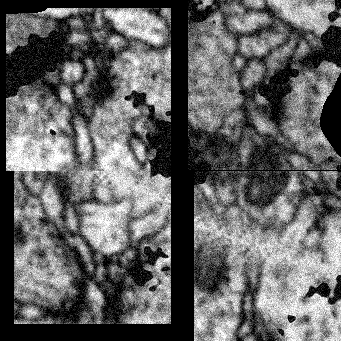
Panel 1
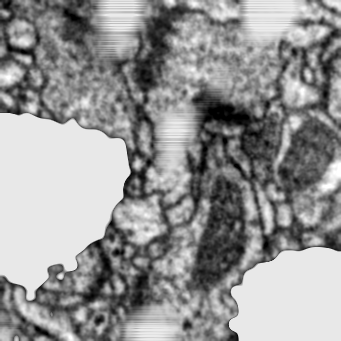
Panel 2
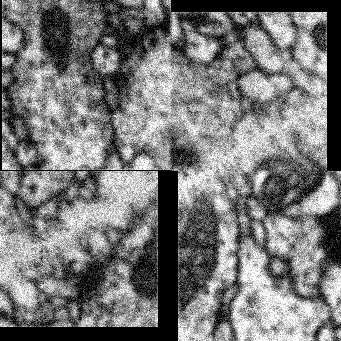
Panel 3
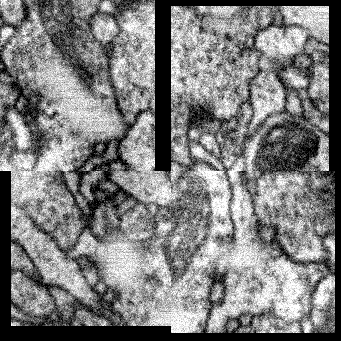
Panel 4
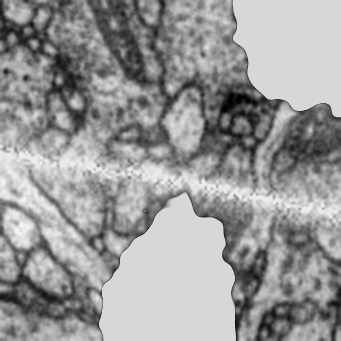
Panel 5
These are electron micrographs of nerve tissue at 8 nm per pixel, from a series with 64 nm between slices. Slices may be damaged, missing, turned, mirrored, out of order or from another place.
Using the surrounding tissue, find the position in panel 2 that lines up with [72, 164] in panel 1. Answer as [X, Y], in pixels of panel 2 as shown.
[128, 133]

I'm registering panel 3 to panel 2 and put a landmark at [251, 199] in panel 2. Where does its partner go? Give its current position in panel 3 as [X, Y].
[228, 216]

